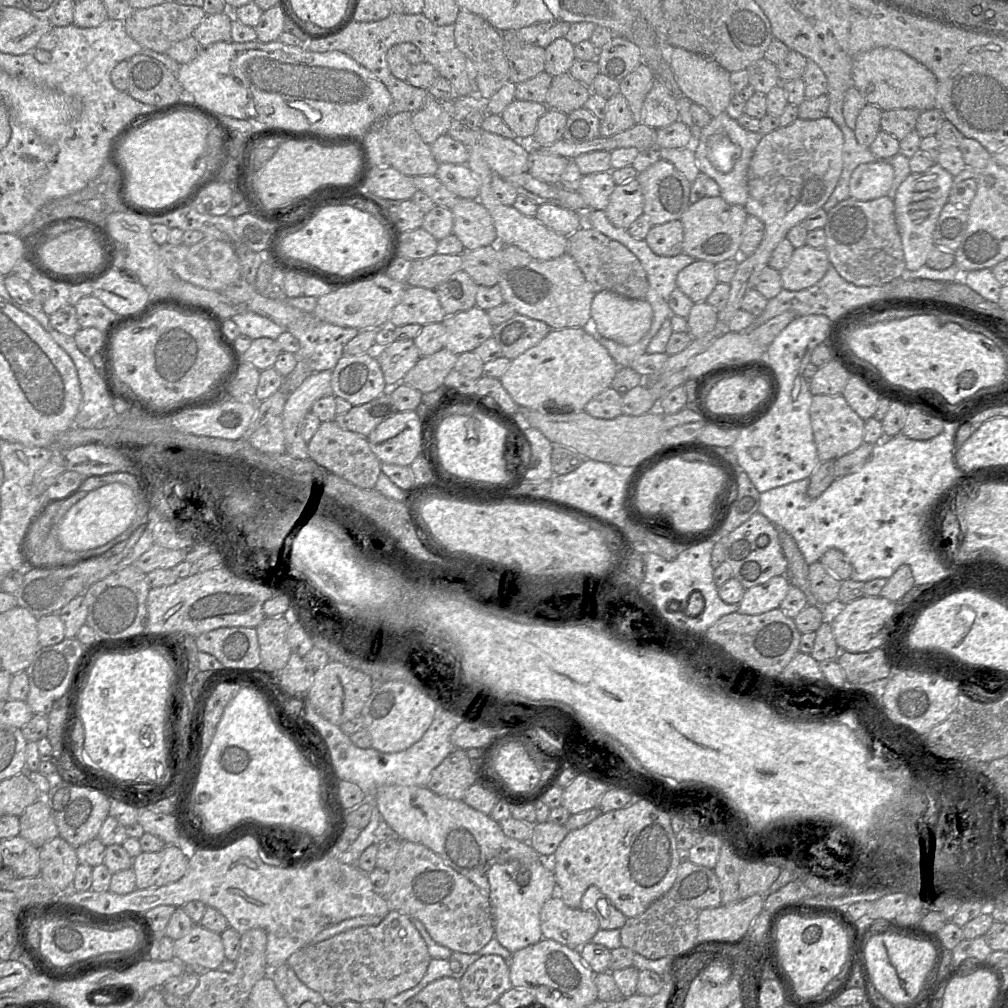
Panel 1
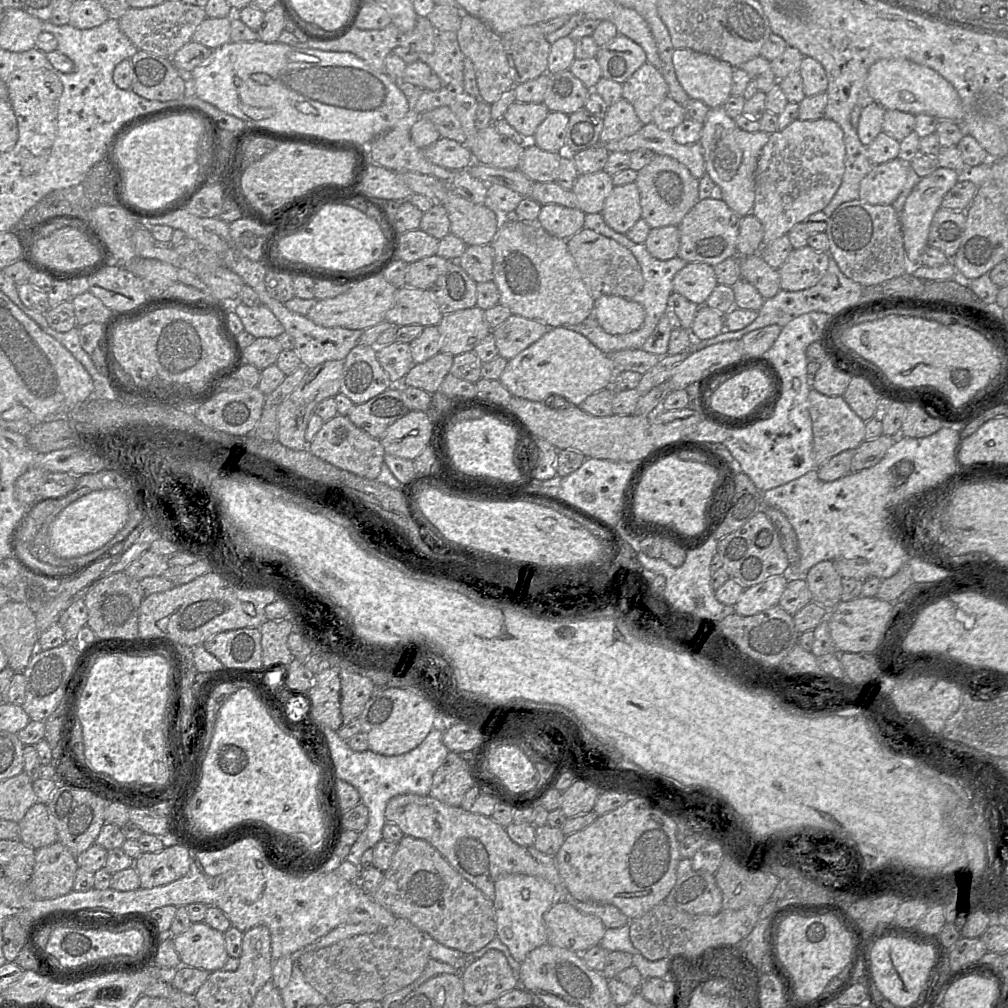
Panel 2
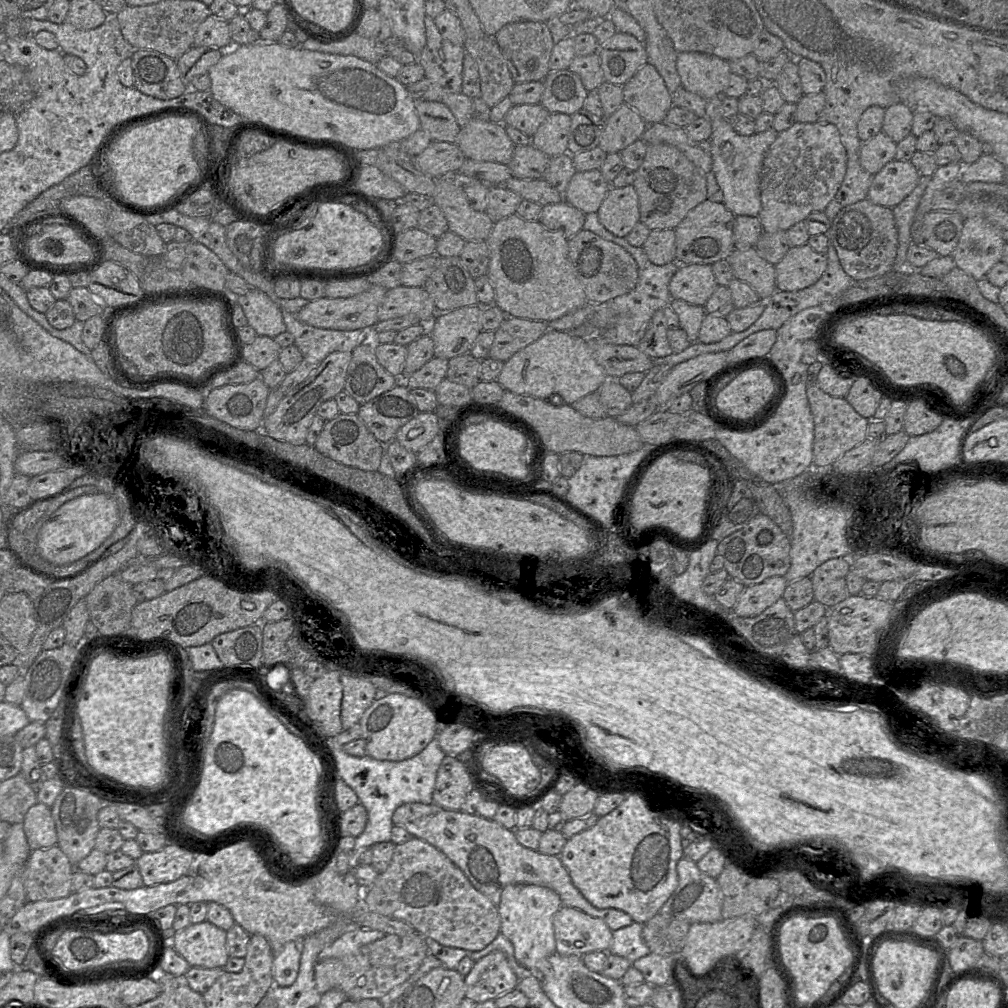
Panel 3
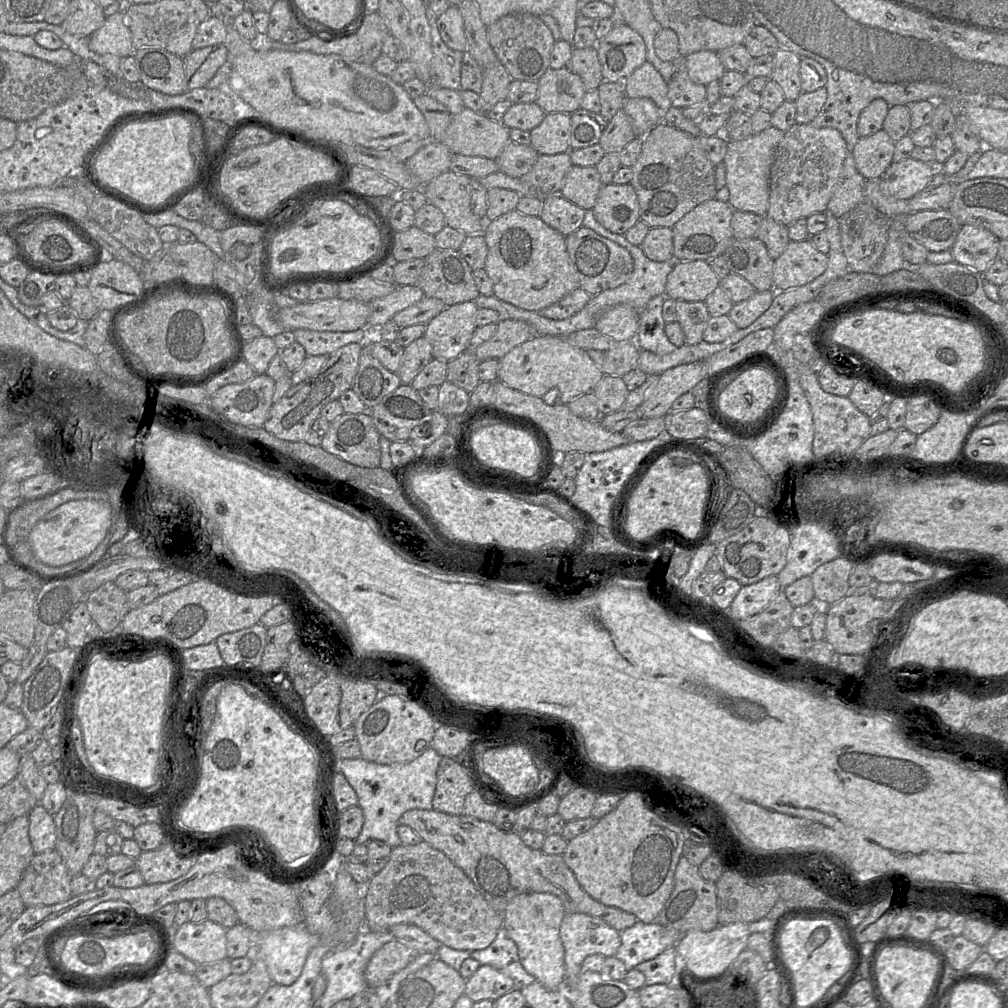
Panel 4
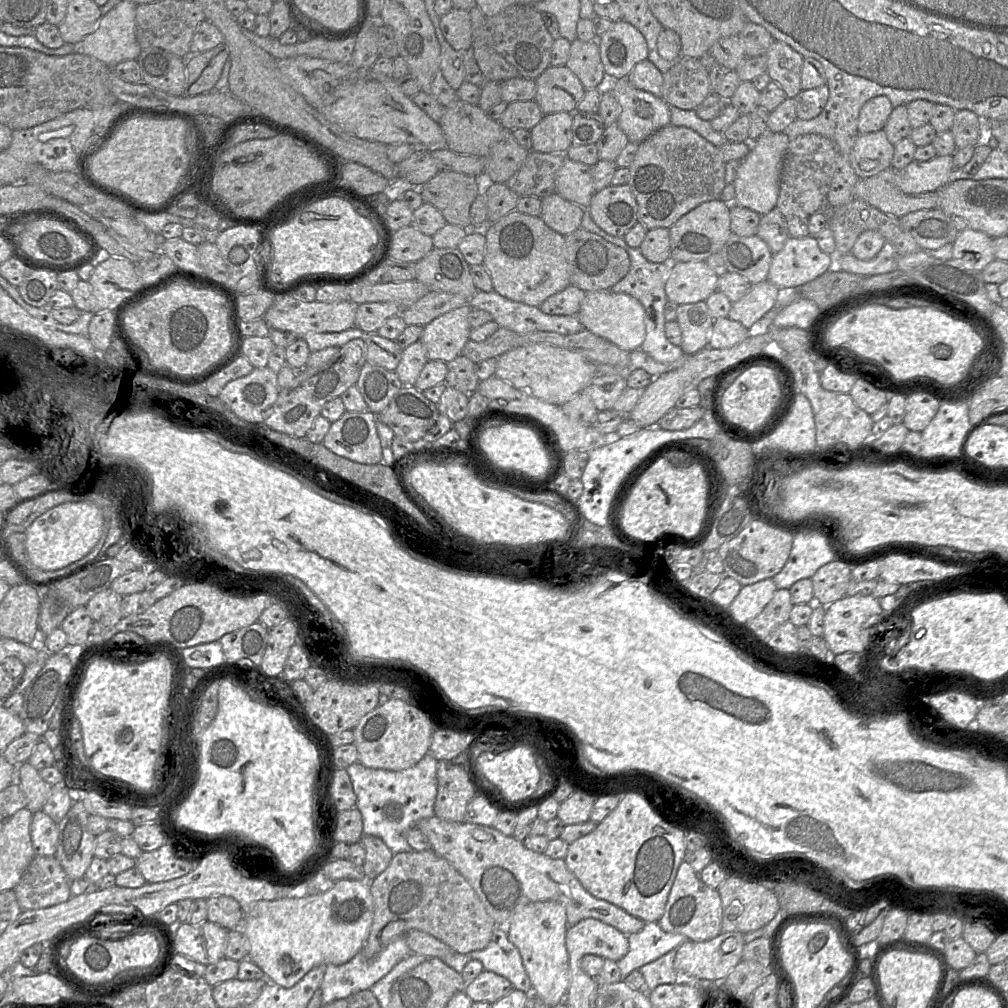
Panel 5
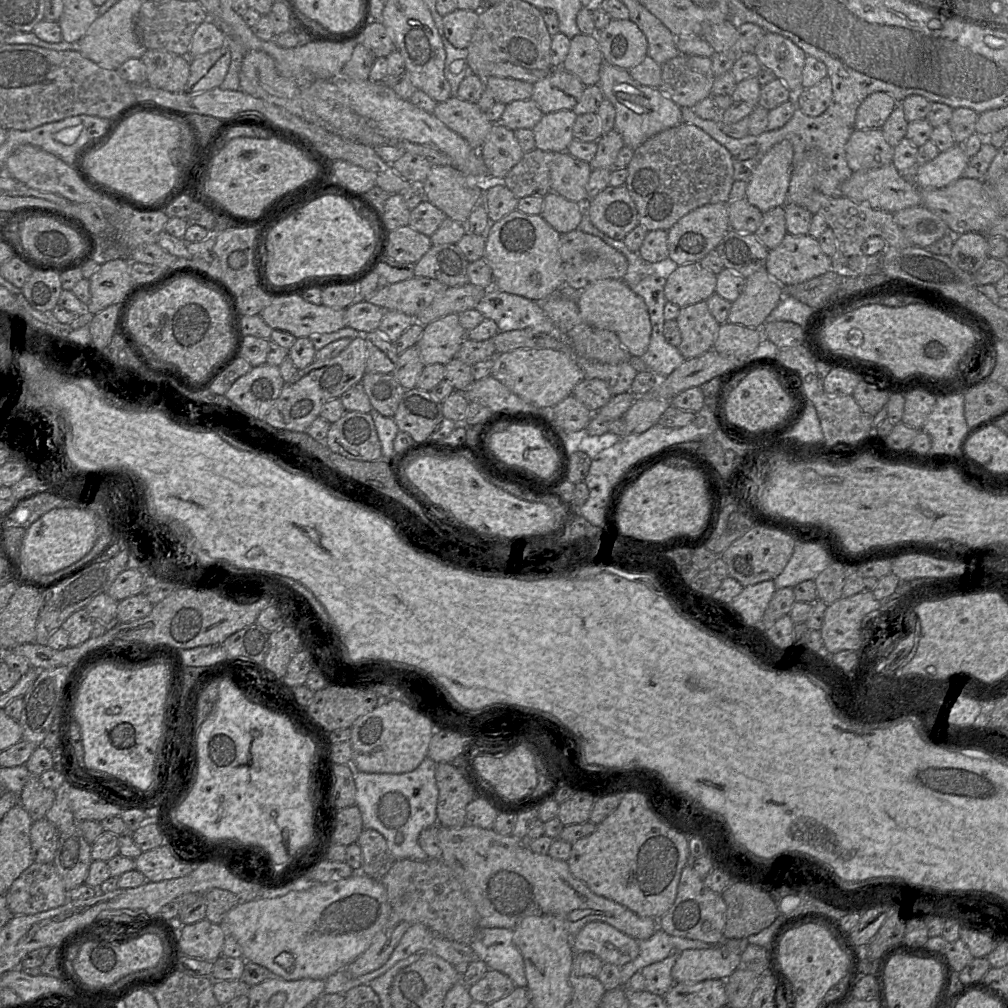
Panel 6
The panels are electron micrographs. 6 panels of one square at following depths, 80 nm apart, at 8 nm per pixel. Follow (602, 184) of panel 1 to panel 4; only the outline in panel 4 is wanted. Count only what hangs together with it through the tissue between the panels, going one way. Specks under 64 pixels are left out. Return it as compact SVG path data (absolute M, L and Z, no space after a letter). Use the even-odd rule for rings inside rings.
M573 165L567 172L560 194L584 210L592 210L603 184L596 167Z

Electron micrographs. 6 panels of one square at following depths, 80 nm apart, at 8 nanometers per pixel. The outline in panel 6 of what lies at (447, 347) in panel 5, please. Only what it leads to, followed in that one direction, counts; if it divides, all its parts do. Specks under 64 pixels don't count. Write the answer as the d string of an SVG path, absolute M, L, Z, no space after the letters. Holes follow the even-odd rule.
M457 313L443 316L427 325L416 343L420 358L425 365L446 365L456 357L467 331L460 325Z

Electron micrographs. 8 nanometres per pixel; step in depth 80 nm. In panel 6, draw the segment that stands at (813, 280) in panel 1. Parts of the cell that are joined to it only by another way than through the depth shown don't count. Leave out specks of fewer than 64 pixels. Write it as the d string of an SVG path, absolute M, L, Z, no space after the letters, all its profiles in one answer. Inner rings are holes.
M786 234L782 242L768 252L766 271L782 286L791 286L806 282L835 268L835 259L825 255L818 240L809 235L794 236Z

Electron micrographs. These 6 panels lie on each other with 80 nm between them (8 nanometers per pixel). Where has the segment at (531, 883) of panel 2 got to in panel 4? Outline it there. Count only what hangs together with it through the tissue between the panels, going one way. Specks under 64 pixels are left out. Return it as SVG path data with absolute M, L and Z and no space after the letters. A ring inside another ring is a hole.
M522 893L515 896L503 912L503 928L517 946L521 965L549 990L560 990L565 985L565 952L559 936L564 915L561 900L551 893Z

